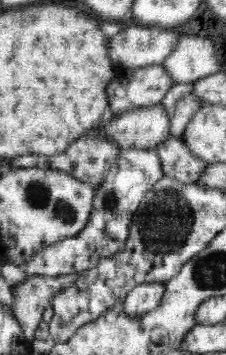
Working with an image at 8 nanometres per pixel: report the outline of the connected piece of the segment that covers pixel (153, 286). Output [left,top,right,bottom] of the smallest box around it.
[121,282,166,316]

